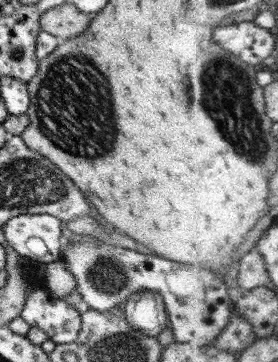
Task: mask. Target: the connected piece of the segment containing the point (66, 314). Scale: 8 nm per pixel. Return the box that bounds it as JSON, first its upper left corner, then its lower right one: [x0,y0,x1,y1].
[20,276,80,344]

